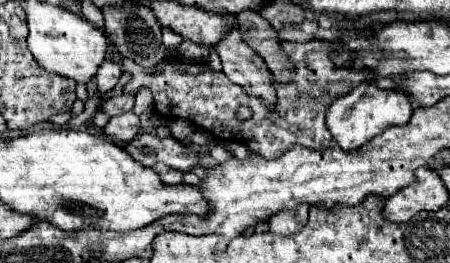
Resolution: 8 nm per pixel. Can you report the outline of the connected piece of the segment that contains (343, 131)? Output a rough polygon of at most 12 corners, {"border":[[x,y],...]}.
{"border":[[360,83],[332,101],[326,125],[344,151],[404,125],[404,93]]}

